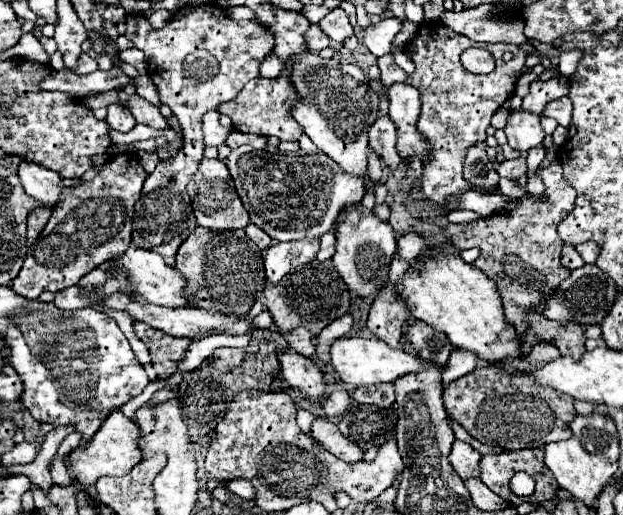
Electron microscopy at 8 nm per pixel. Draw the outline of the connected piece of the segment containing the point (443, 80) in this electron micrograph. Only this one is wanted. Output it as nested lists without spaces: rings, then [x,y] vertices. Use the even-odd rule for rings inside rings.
[[[423,21],[411,43],[405,47],[405,53],[415,63],[415,73],[409,75],[405,83],[421,91],[421,115],[417,121],[417,129],[429,139],[431,145],[431,159],[423,165],[423,193],[431,201],[439,203],[445,211],[445,199],[461,195],[469,189],[469,183],[463,179],[463,161],[467,149],[487,139],[487,127],[495,113],[485,111],[485,105],[489,109],[499,109],[513,95],[517,81],[515,73],[525,65],[527,53],[514,44],[471,41],[445,27],[441,21]],[[469,47],[486,49],[493,53],[497,61],[495,71],[489,75],[469,73],[459,61],[459,55]],[[506,51],[515,55],[515,59],[509,63],[502,59]]]

